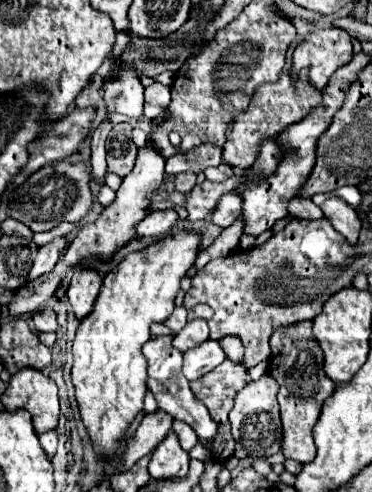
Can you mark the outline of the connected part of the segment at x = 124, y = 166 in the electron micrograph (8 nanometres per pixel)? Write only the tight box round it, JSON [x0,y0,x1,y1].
[106,123,138,177]

